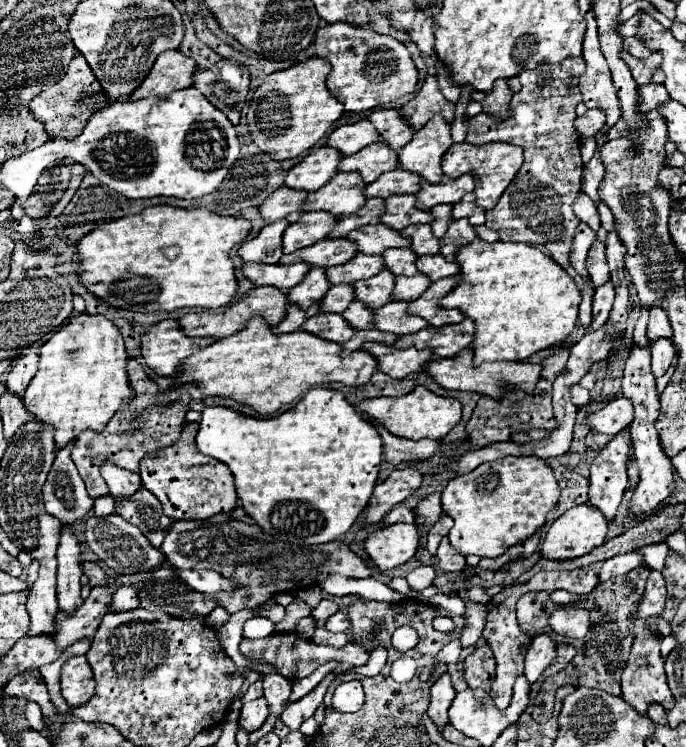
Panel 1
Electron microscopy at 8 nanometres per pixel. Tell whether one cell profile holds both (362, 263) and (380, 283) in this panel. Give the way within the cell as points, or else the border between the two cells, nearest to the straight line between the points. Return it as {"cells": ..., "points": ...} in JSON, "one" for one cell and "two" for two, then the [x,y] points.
{"cells":"two","points":[[353,285],[357,282],[375,276],[375,274],[378,274],[379,272],[381,272],[382,269],[384,269]]}

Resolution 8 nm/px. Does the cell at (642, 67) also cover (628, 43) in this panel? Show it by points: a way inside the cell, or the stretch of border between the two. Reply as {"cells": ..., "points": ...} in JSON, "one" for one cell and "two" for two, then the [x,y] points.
{"cells":"two","points":[[623,49],[638,60],[649,58],[652,51]]}

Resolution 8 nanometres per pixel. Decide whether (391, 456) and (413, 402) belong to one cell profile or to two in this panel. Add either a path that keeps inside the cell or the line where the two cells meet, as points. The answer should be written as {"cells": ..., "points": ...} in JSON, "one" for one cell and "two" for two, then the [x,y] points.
{"cells":"two","points":[[389,432],[391,432],[393,436],[399,436],[399,438],[406,438],[414,441],[419,441],[425,438],[430,438],[433,440],[442,439]]}

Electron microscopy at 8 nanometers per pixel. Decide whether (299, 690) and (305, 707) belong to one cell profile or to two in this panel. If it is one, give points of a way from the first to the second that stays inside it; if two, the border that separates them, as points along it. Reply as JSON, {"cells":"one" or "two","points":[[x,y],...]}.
{"cells":"two","points":[[289,702],[296,702],[309,694],[327,674],[339,672]]}

